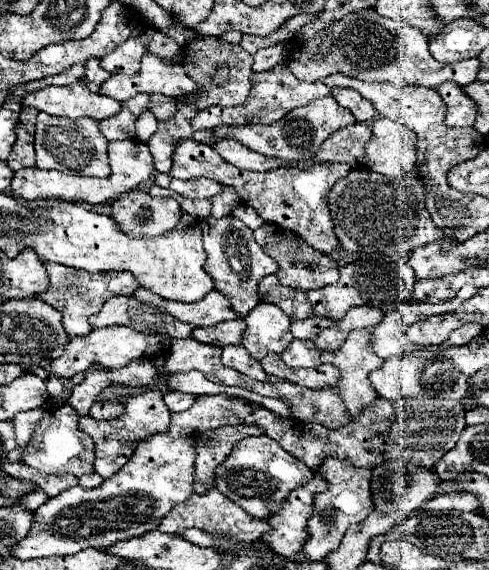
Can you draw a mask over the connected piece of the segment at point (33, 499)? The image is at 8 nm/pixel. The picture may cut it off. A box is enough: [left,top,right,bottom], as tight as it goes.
[21,489,49,509]

